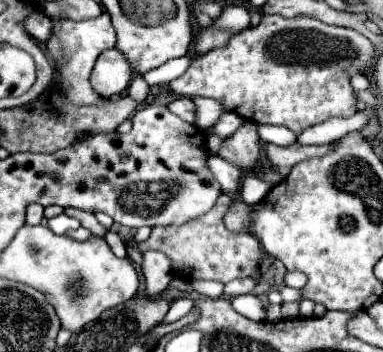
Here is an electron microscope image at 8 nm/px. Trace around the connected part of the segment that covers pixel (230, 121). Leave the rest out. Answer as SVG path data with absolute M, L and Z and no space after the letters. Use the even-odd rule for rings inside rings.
M228 112L228 114L224 114L224 116L216 122L214 134L218 134L218 136L226 139L232 136L234 132L242 126L242 122L246 122L242 116L238 116L238 114L234 114L234 112Z

